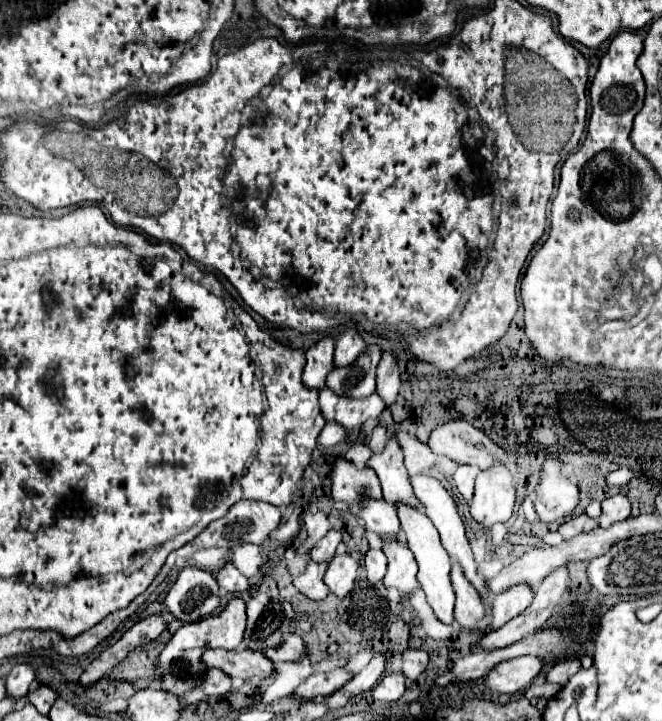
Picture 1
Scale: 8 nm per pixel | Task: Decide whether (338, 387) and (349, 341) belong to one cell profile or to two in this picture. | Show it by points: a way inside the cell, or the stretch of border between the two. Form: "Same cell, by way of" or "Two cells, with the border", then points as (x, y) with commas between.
Two cells, with the border (334, 366), (346, 367), (351, 365), (359, 355), (363, 354), (366, 345)

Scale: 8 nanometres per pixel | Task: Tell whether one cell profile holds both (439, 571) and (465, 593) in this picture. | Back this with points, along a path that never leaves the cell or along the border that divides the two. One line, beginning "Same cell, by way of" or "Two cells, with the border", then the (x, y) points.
Two cells, with the border (454, 562), (454, 565), (451, 569), (450, 578), (451, 583), (453, 584), (453, 589), (456, 593), (456, 603), (454, 606), (455, 621)

